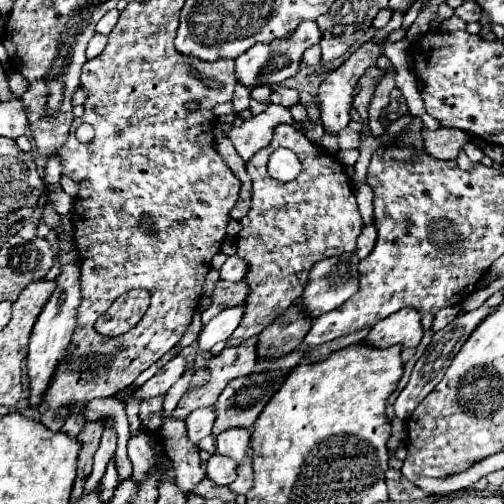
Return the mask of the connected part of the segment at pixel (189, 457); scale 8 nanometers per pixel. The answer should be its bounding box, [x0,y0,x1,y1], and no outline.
[160,417,206,495]

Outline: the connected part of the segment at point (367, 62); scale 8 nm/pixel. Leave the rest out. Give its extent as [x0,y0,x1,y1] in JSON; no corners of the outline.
[318,29,404,133]

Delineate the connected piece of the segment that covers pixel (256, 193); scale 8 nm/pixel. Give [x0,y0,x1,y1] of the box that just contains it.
[226,125,362,345]

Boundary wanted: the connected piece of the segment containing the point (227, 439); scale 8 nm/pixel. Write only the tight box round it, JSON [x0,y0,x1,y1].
[216,429,250,465]

